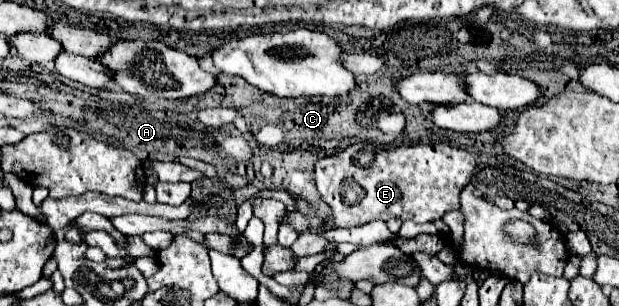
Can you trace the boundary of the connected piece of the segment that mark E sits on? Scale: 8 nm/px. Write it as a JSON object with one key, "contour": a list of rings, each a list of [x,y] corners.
{"contour":[[[367,142],[353,144],[339,154],[317,160],[315,164],[315,184],[325,204],[333,212],[333,218],[321,226],[323,230],[331,230],[331,228],[363,226],[371,220],[389,220],[389,218],[413,220],[417,224],[437,220],[445,212],[459,208],[461,188],[469,184],[473,170],[475,170],[475,158],[469,152],[453,148],[449,144],[415,144],[415,146],[397,146],[397,148],[385,148]]]}

